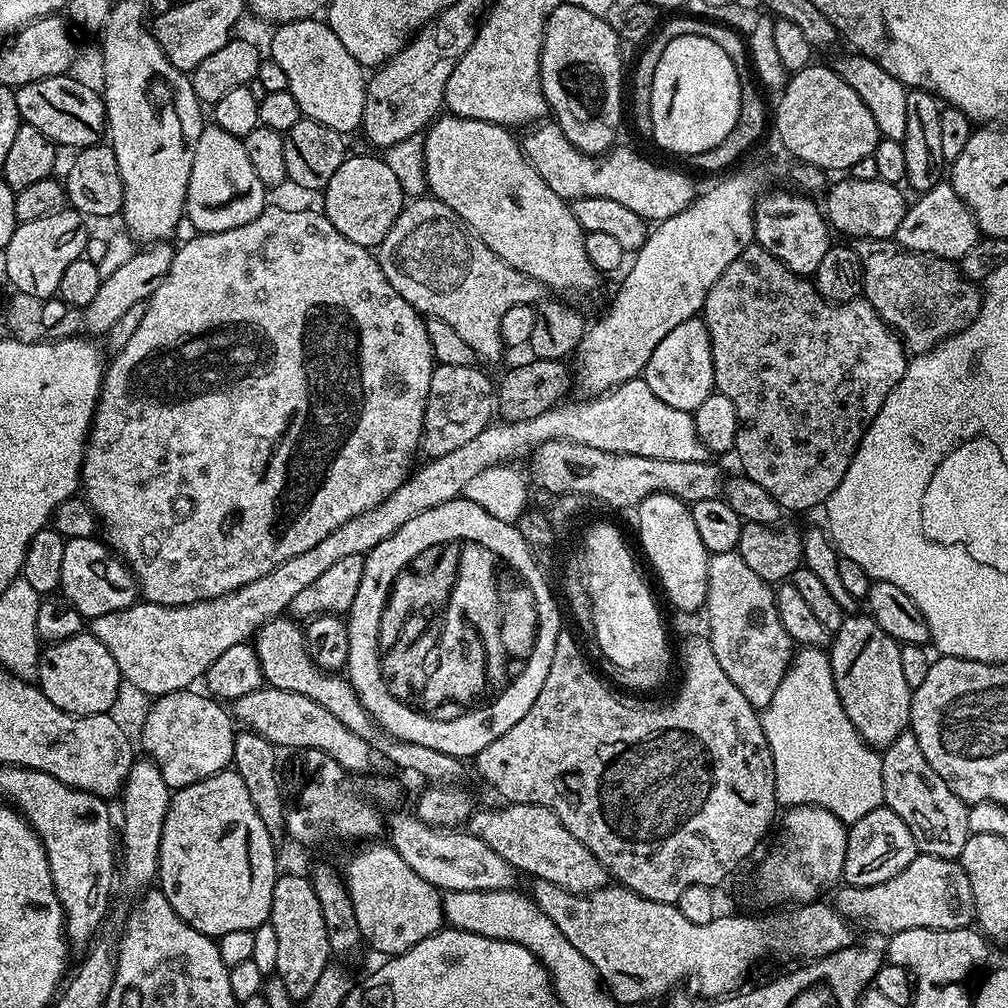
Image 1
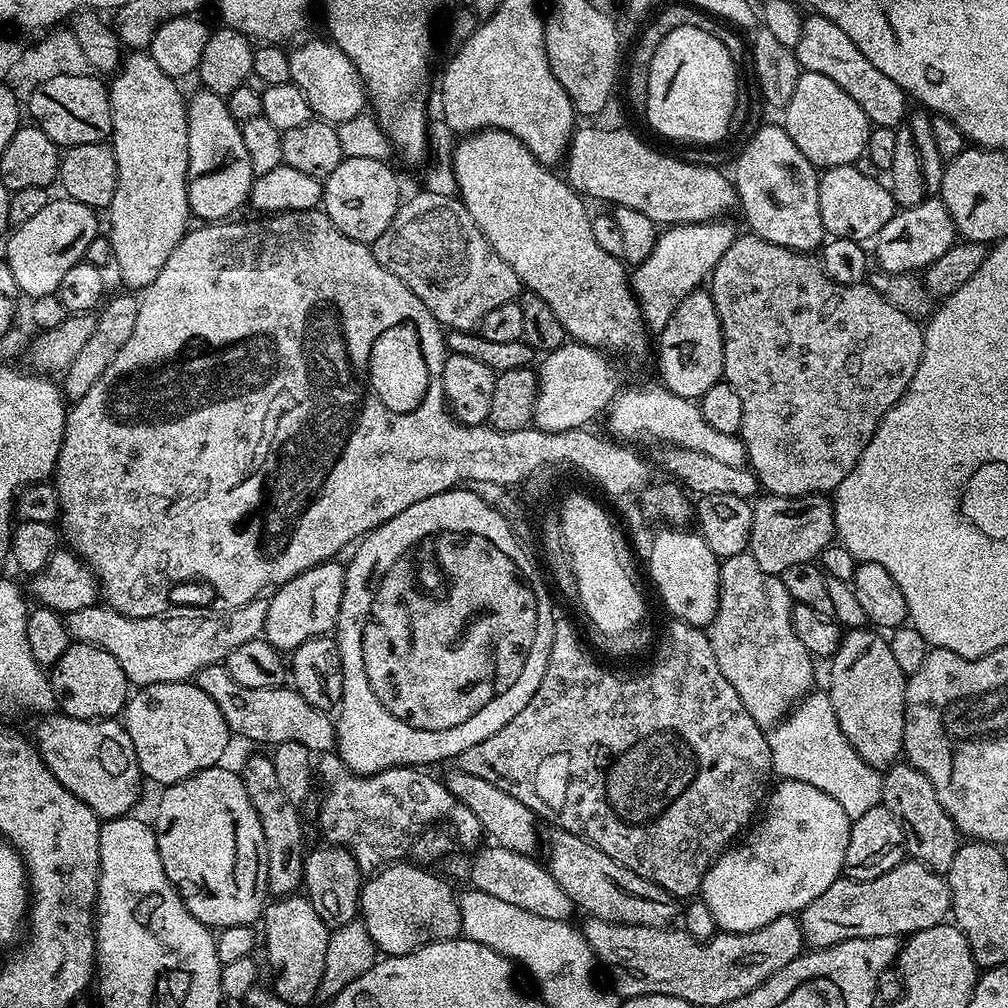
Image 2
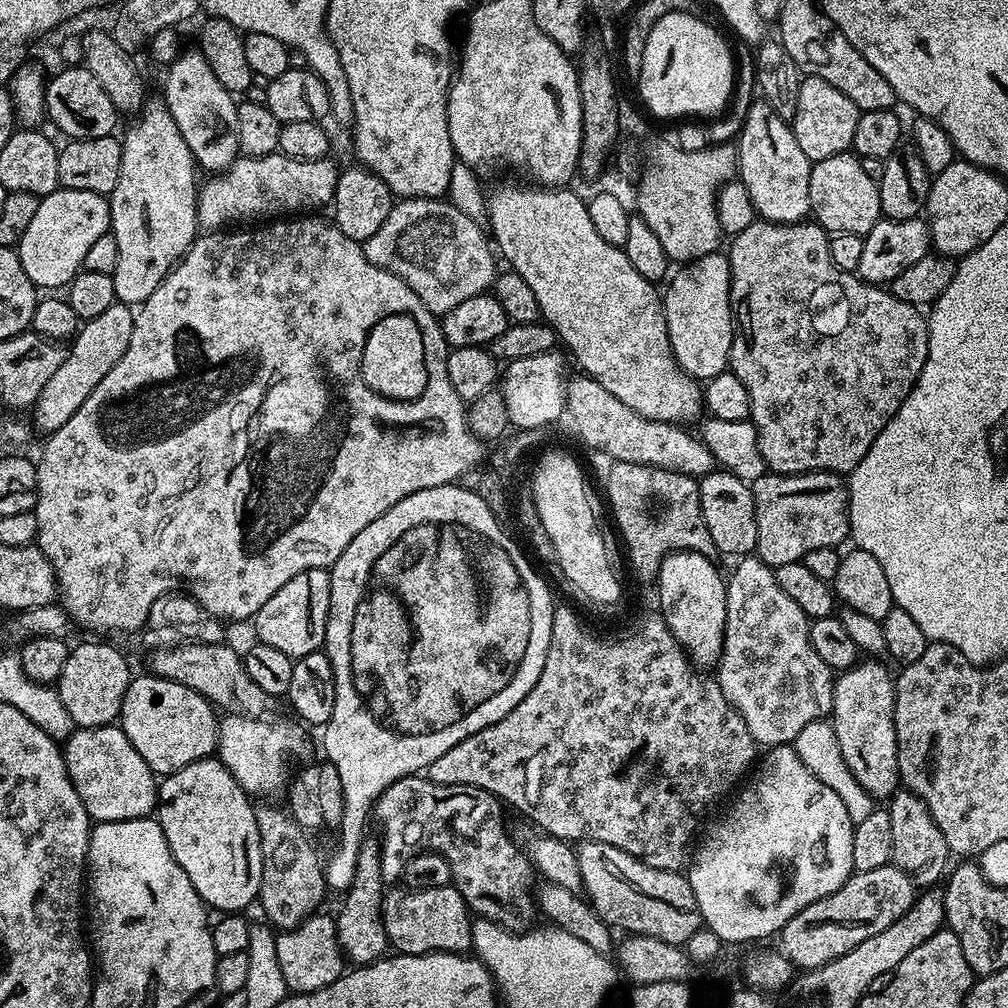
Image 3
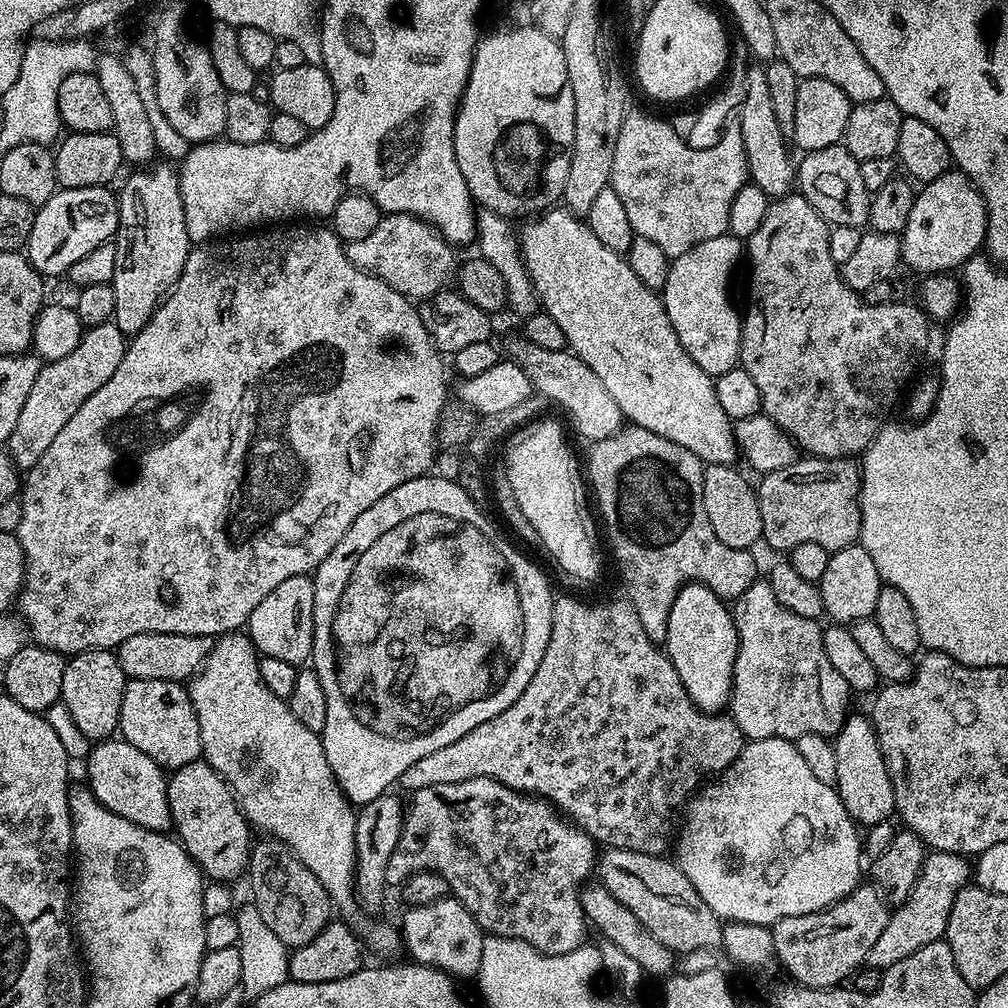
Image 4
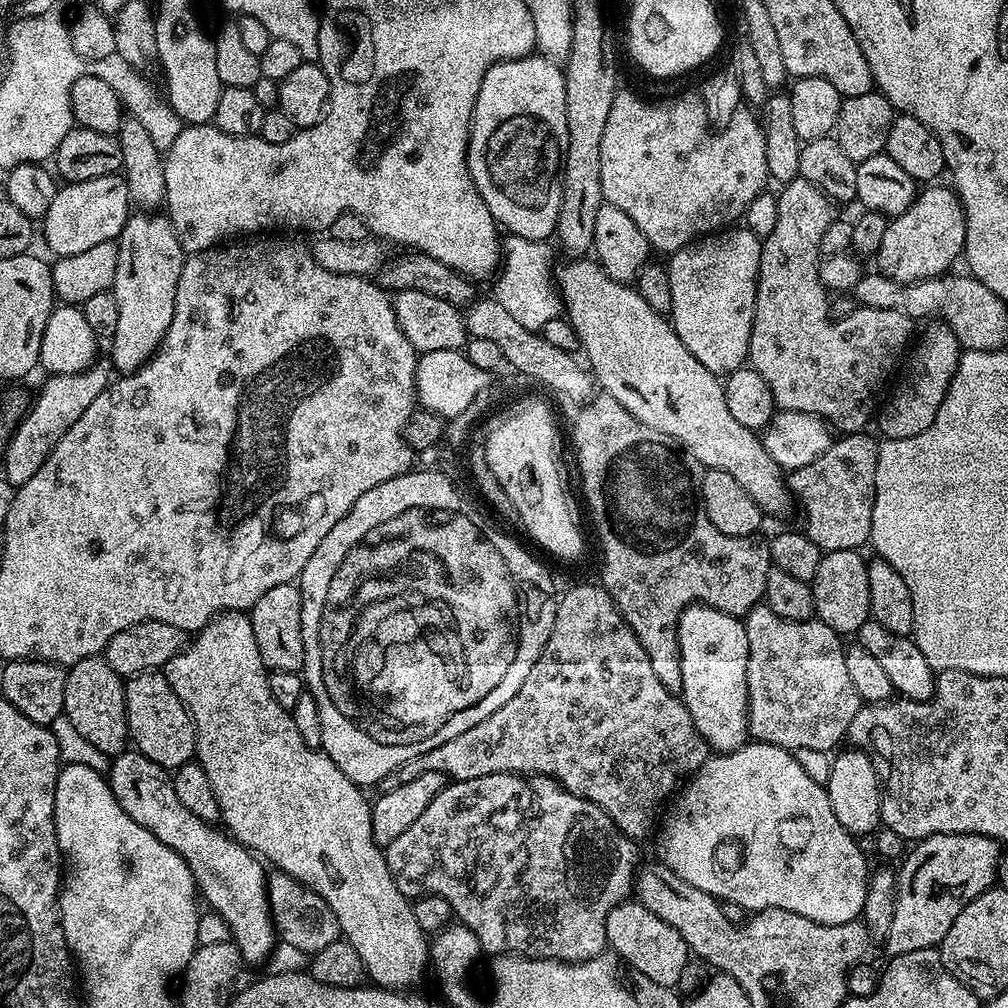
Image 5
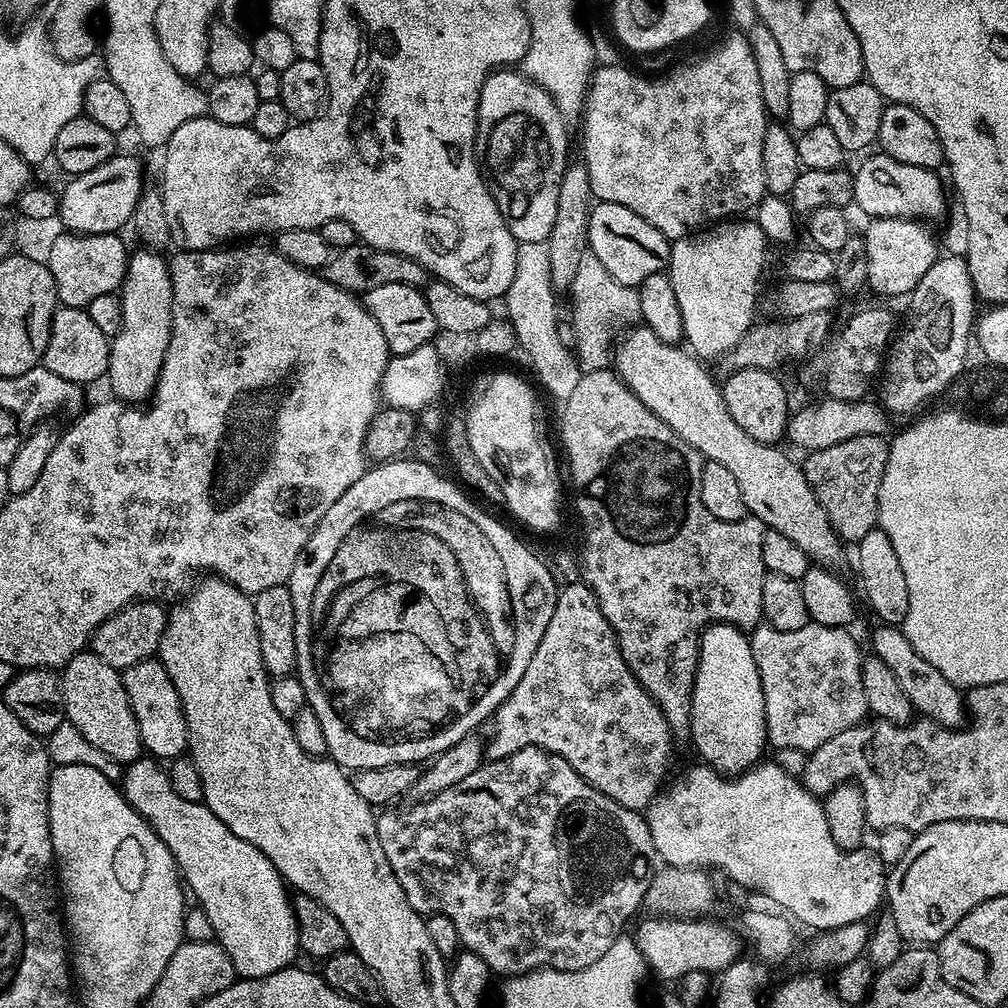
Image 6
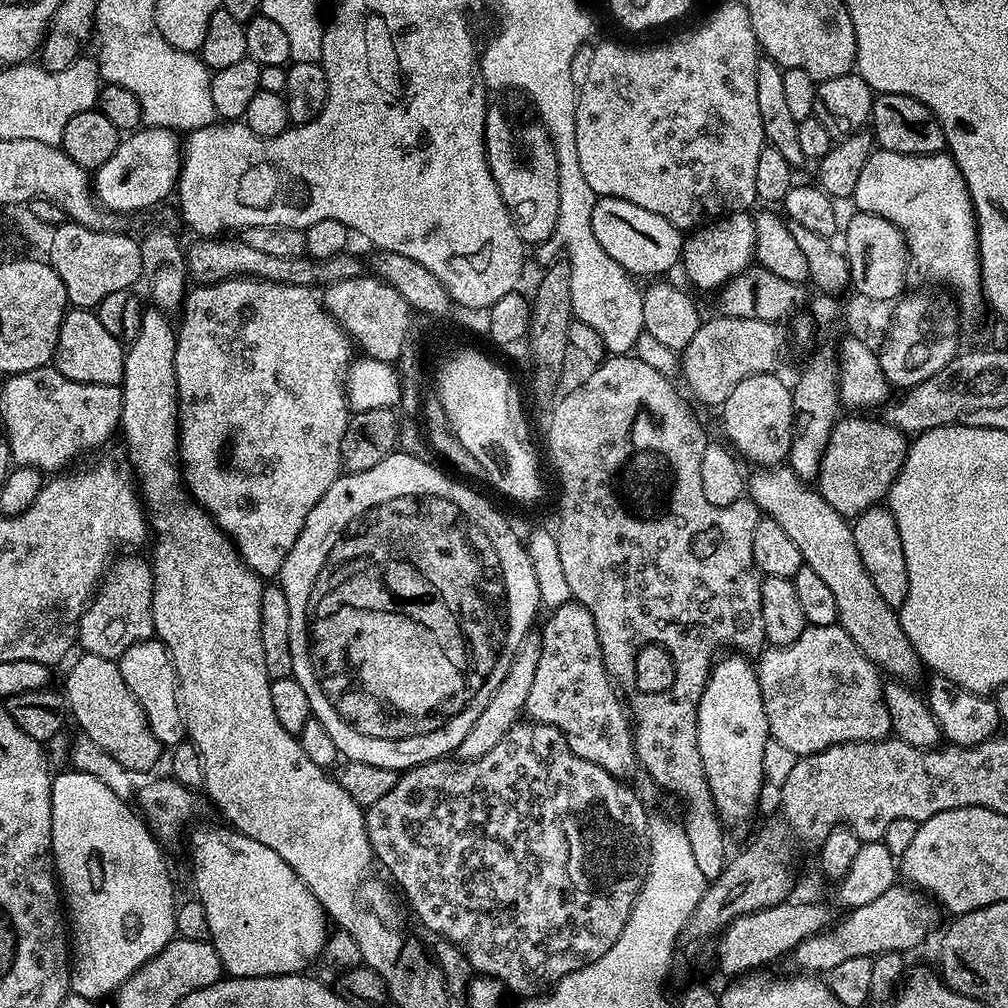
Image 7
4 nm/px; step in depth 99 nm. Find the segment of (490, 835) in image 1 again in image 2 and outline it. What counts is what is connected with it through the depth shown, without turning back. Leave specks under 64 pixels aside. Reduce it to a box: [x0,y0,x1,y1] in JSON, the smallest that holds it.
[546,830,682,928]

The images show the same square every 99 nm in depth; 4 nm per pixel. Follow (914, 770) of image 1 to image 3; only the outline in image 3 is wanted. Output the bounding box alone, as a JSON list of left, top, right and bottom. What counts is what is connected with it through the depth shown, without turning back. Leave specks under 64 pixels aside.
[886,790,950,886]

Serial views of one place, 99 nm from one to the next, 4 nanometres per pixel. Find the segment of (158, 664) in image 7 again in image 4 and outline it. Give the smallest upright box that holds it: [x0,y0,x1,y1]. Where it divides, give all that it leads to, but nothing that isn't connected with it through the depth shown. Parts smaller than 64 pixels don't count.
[119,680,202,770]

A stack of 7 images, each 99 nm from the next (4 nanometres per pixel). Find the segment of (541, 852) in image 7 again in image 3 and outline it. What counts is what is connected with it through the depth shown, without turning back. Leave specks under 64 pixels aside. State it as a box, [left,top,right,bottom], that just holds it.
[374,775,534,932]

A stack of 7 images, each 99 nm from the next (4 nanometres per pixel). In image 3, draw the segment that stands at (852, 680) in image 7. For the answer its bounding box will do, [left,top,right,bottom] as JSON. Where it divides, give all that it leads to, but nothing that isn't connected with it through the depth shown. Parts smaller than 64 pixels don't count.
[718,554,834,745]

